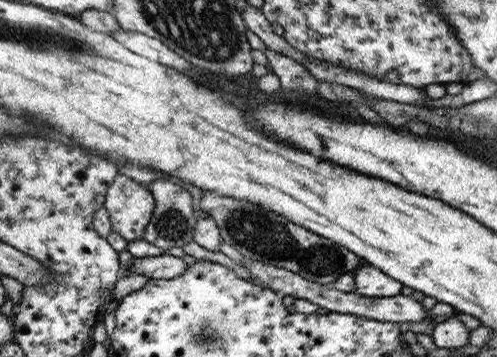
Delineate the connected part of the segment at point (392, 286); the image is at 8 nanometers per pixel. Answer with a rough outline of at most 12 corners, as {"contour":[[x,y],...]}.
{"contour":[[369,265],[353,271],[361,297],[393,297],[402,284]]}

